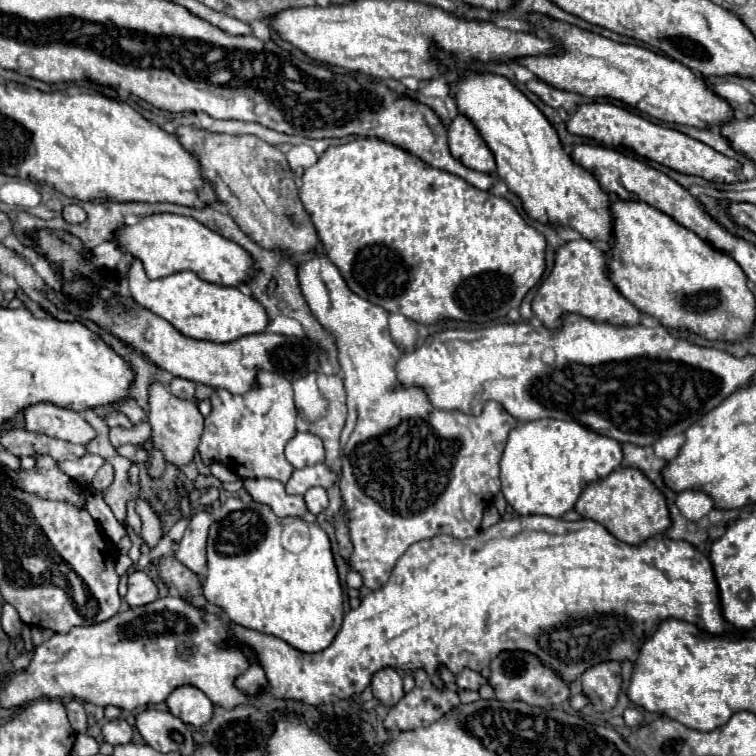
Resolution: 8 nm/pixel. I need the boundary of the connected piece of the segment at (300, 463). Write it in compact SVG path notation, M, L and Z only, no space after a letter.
M298 432L286 444L286 460L294 468L304 468L304 466L324 462L324 446L320 444L320 438L316 434Z

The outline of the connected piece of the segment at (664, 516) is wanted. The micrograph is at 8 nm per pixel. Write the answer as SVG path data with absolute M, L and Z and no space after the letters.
M618 468L606 478L590 482L582 490L578 502L574 504L574 510L582 518L602 524L612 536L616 536L626 544L640 544L646 538L662 534L670 526L670 516L664 496L636 468Z

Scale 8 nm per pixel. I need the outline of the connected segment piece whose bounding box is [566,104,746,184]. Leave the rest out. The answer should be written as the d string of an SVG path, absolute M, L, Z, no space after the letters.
M580 104L570 114L566 128L570 134L592 138L604 146L626 146L634 154L638 154L646 160L654 160L654 162L664 164L664 166L668 166L676 172L682 172L682 174L700 176L708 182L732 184L732 182L746 180L738 160L728 158L728 156L716 152L714 148L710 148L710 146L706 146L706 144L702 144L702 142L698 142L698 140L694 140L678 130L658 126L658 124L654 124L638 114L632 114L626 108L614 106L614 104Z

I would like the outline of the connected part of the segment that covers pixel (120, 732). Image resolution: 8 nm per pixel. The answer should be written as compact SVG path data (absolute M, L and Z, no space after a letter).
M118 718L118 720L110 720L110 722L106 722L104 726L102 726L102 736L104 736L104 740L106 742L110 742L110 744L128 744L130 740L132 740L132 734L134 734L134 730L132 730L132 726L126 722L126 720L122 720L122 718Z

